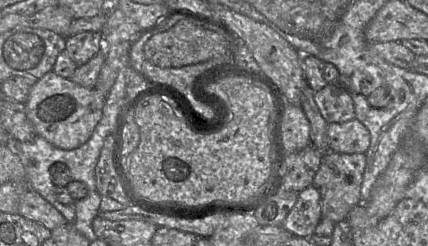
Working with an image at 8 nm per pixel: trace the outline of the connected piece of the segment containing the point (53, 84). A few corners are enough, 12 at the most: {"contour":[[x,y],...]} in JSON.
{"contour":[[50,71],[25,105],[37,135],[85,144],[107,95]]}

